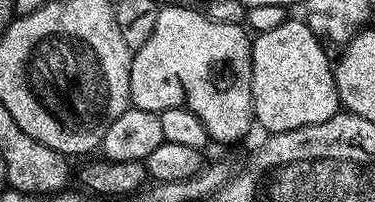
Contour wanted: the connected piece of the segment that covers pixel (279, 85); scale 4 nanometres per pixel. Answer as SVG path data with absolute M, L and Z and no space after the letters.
M285 18L278 29L270 33L259 33L252 39L252 113L257 124L260 123L271 134L299 129L306 125L318 125L330 121L341 110L340 94L336 88L334 63L326 52L325 44L308 28L303 18Z

